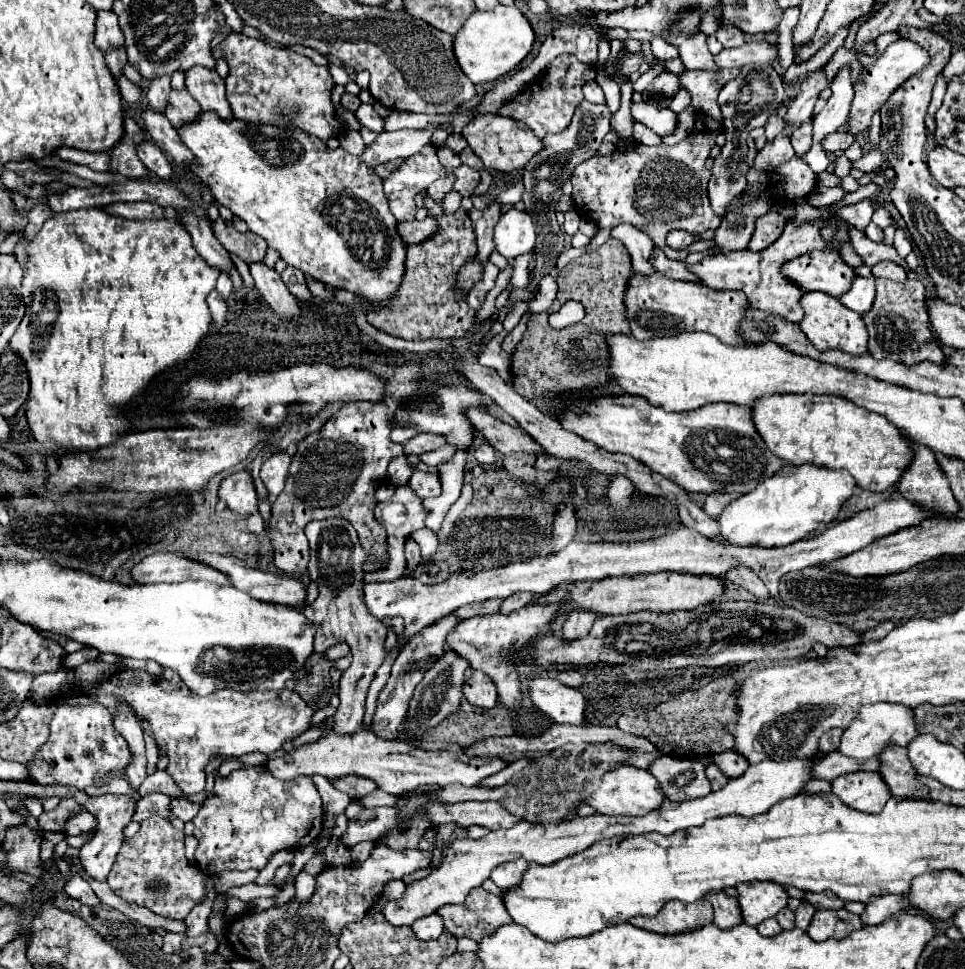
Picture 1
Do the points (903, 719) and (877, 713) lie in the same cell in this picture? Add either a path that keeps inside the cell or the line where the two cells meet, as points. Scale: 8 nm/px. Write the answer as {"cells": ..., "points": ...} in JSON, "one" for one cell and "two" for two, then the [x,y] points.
{"cells":"one","points":[[890,721]]}

